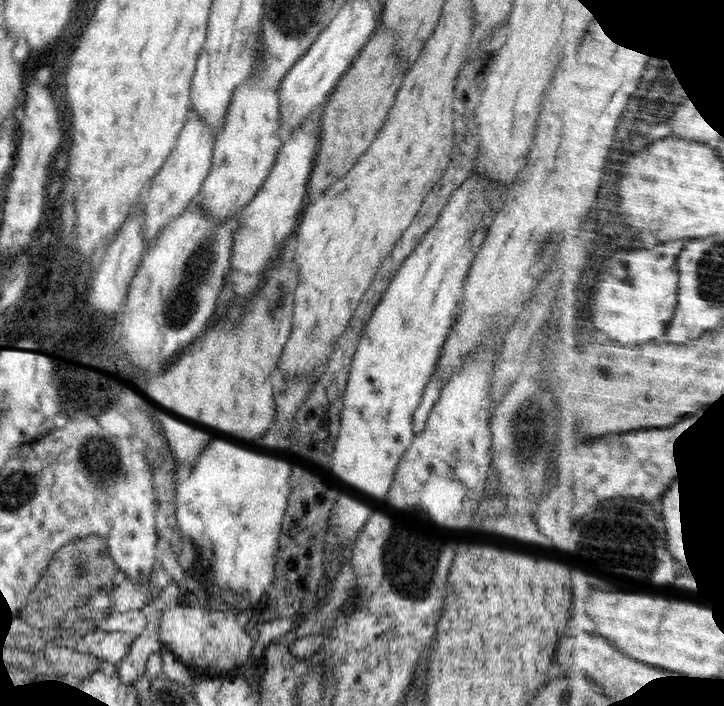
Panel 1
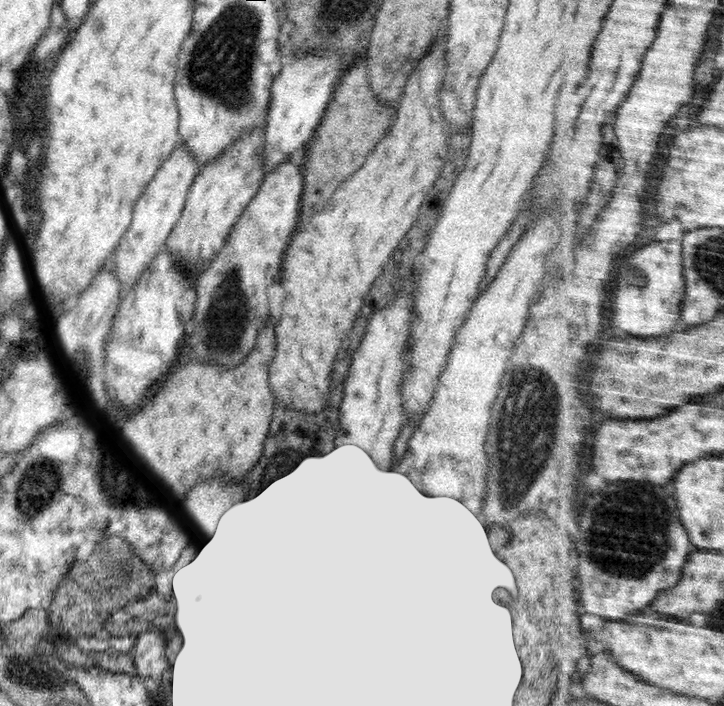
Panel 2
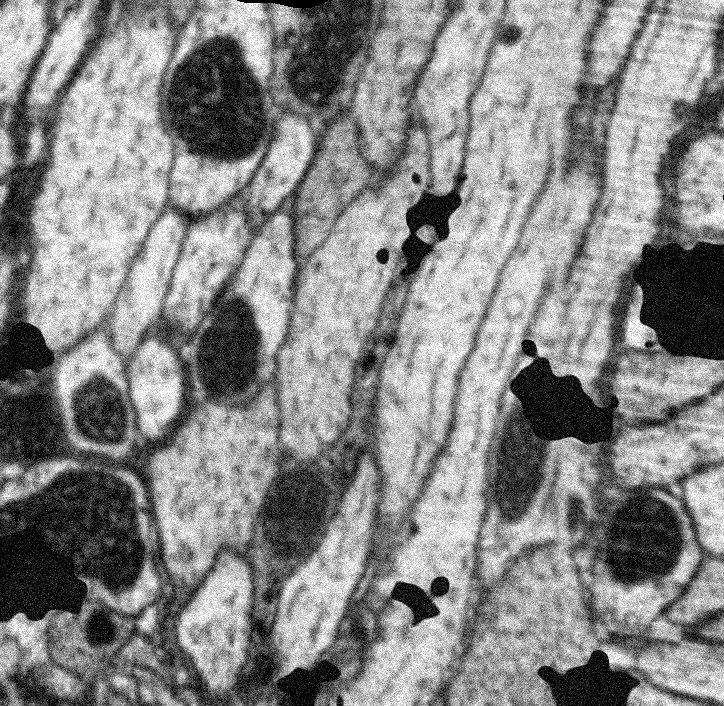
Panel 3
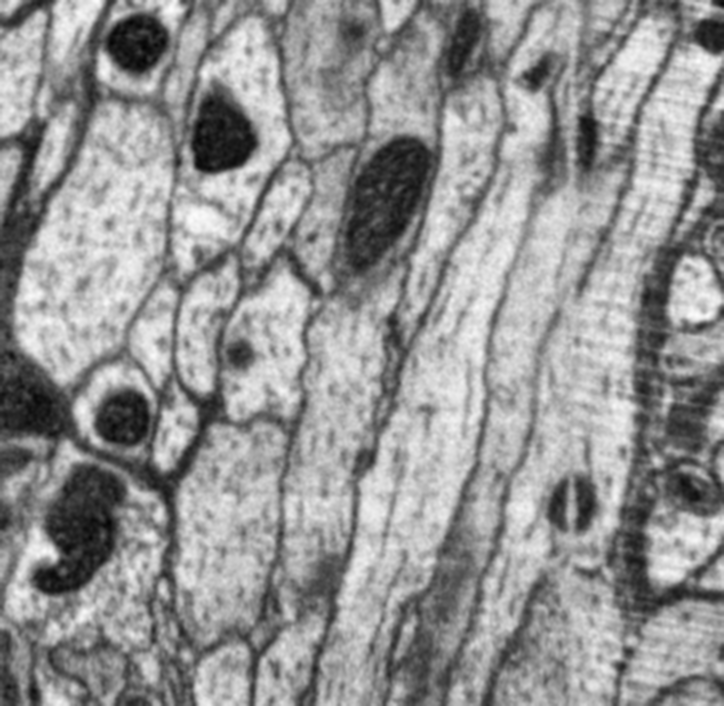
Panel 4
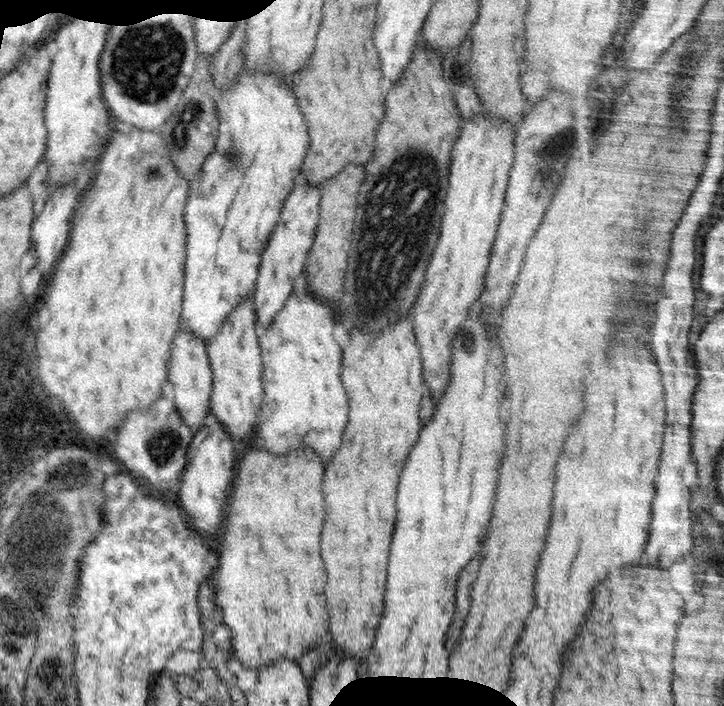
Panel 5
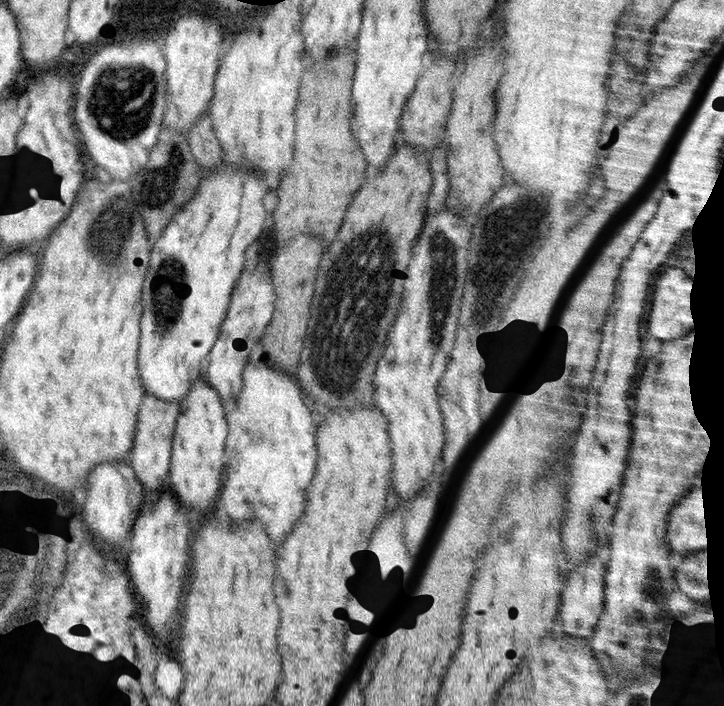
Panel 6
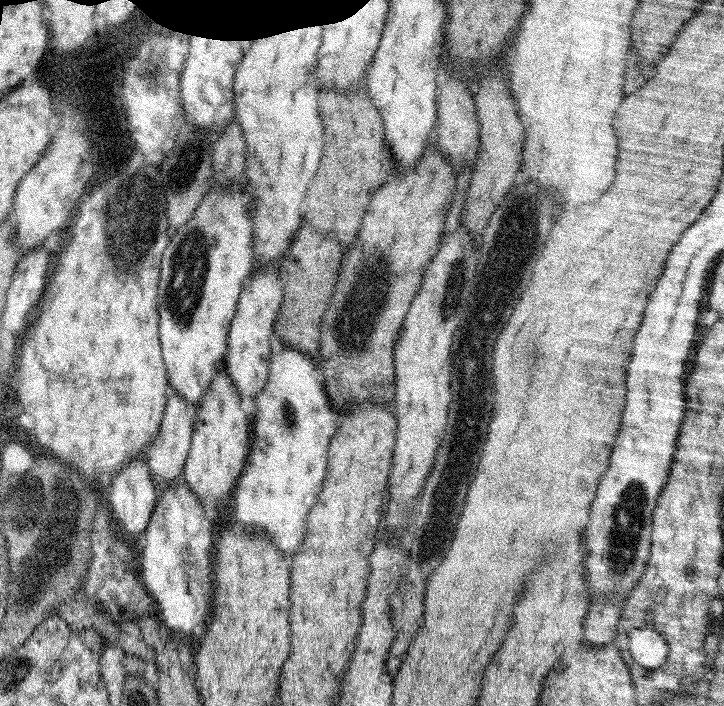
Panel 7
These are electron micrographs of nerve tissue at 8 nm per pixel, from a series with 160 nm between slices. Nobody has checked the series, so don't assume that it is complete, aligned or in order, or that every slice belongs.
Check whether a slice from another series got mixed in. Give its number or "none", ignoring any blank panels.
none

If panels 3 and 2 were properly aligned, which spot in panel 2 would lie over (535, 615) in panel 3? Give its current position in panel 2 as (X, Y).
(533, 600)

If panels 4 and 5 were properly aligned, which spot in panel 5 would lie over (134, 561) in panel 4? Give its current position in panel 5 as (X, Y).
(176, 571)

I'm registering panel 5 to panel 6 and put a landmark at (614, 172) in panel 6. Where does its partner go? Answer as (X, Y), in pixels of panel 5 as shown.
(633, 106)

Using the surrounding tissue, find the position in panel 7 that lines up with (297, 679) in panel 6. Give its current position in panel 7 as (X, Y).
(303, 635)

